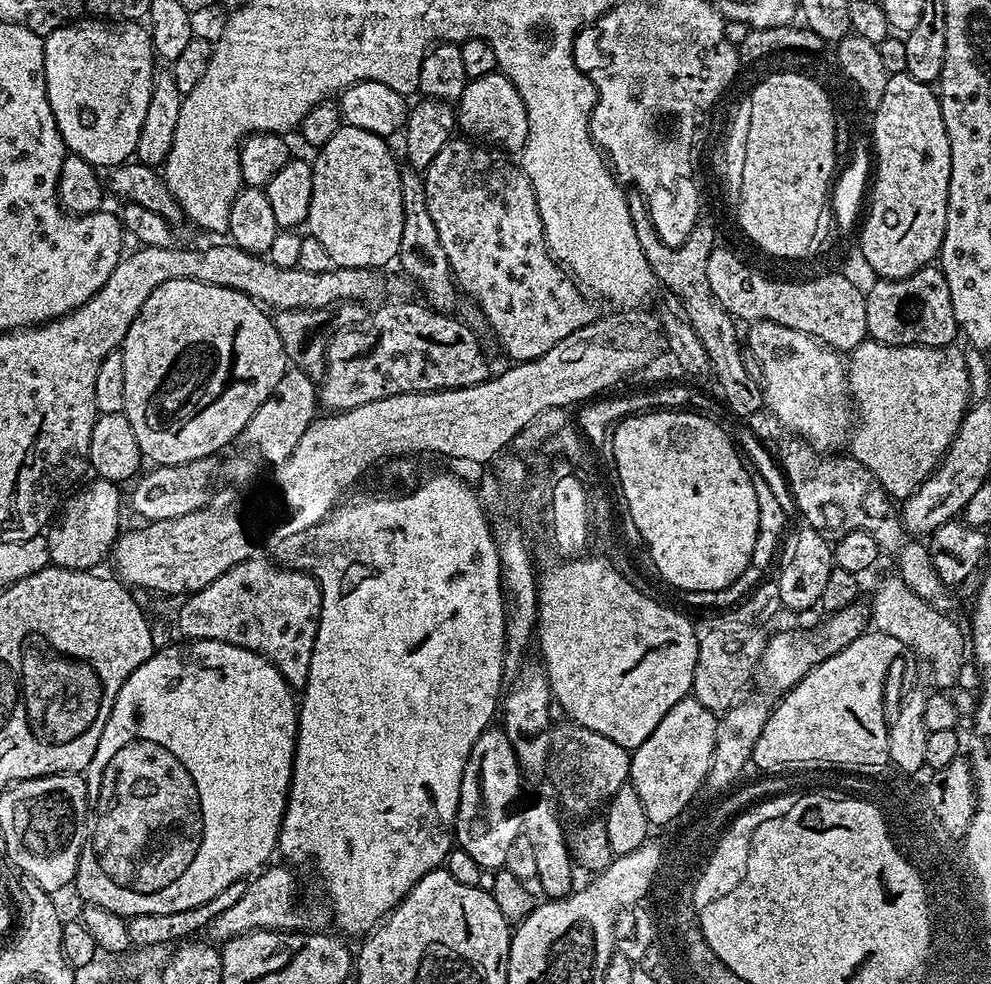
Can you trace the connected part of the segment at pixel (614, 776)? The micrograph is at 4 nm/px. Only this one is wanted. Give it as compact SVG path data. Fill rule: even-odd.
M569 720L559 721L552 727L551 750L548 756L548 770L546 778L551 782L555 799L559 807L567 814L574 816L589 817L592 811L600 809L611 800L614 793L625 787L629 781L629 768L631 762L631 751L618 743L613 742L605 735L598 734L597 731L588 730L581 724L576 724Z

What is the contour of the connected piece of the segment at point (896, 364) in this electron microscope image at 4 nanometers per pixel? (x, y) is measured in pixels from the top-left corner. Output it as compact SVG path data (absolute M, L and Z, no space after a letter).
M871 338L852 349L850 359L846 364L848 390L859 419L860 416L864 419L851 429L850 455L876 475L889 496L906 497L935 470L950 442L956 437L958 426L970 407L968 364L956 346L890 346L879 344Z

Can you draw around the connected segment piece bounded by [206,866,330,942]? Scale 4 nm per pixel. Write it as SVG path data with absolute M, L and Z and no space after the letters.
M265 867L248 884L246 894L242 894L242 898L238 898L238 902L234 902L230 910L222 910L222 914L218 914L218 918L208 924L206 932L213 936L209 936L213 941L233 940L247 932L257 932L259 928L275 932L318 932L329 927L330 908L325 897L304 892L299 878L291 872L291 867L272 867Z

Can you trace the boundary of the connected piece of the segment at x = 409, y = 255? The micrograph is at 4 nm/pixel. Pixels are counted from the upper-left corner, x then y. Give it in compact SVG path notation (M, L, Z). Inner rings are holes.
M407 166L400 169L402 182L402 242L398 257L399 271L421 292L423 303L436 312L455 313L458 285L452 274L452 267L442 250L442 241L438 239L438 230L430 219L430 210L426 210L426 186L423 175L417 169Z

